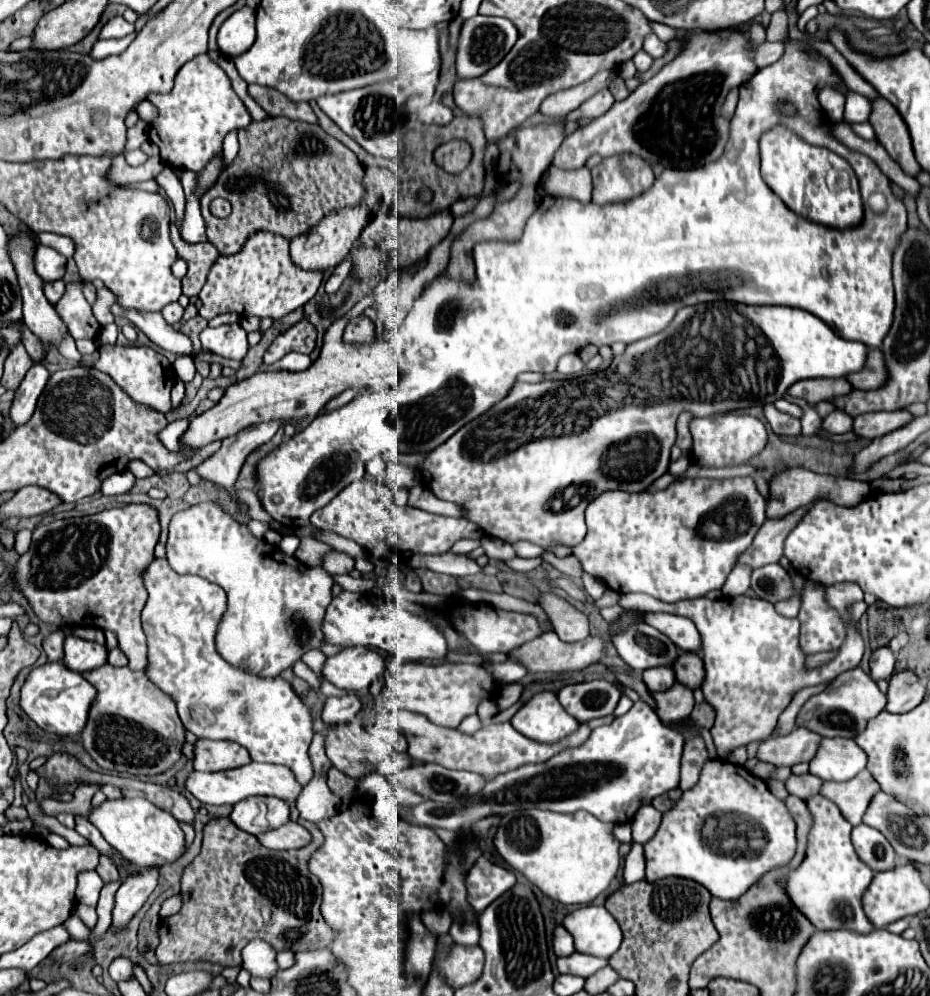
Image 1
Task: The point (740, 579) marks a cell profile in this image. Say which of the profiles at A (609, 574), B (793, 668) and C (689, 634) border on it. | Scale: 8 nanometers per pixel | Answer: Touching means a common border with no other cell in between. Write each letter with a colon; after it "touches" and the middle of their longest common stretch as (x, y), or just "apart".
A: touches (727, 577)
B: touches (734, 596)
C: apart

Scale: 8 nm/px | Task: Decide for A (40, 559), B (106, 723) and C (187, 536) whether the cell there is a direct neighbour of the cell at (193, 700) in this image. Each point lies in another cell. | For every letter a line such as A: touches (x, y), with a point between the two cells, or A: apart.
A: touches (140, 614)
B: touches (169, 696)
C: touches (219, 621)

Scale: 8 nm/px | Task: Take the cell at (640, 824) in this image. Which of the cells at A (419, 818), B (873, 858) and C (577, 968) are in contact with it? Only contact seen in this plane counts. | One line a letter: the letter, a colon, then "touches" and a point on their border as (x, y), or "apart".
A: touches (638, 810)
B: apart
C: apart

